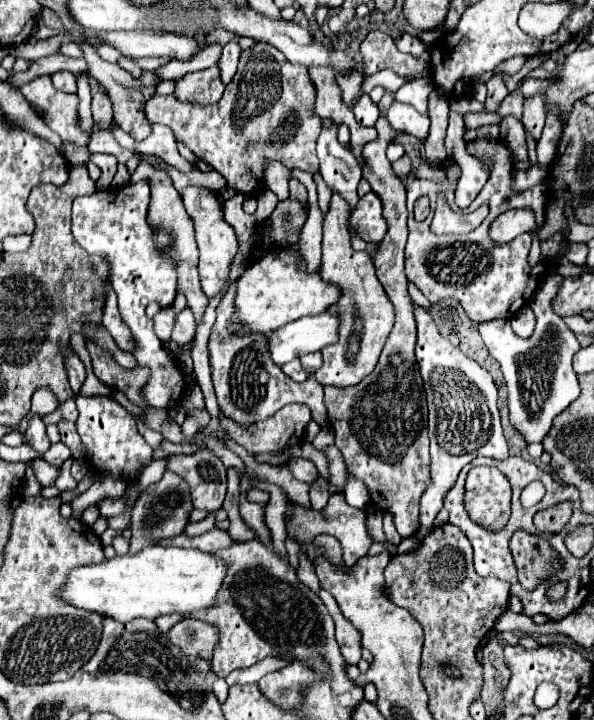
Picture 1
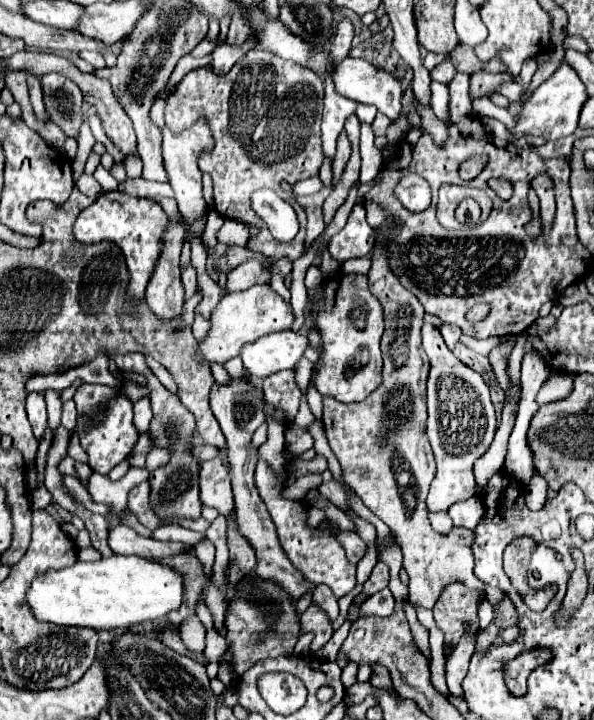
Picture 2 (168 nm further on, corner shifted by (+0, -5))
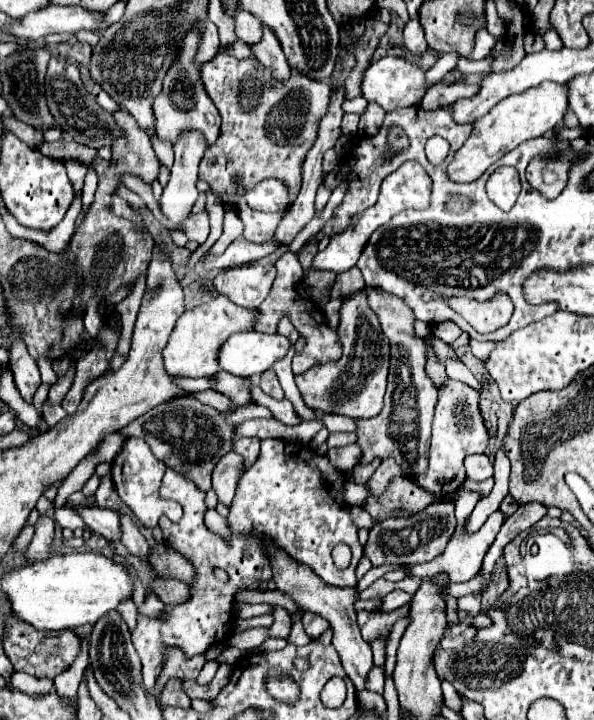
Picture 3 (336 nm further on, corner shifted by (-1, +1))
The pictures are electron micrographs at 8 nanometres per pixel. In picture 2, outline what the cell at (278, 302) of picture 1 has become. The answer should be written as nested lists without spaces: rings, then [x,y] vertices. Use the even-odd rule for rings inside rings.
[[[252,286],[242,292],[232,292],[222,298],[222,302],[210,314],[210,330],[202,342],[198,342],[198,350],[194,360],[198,364],[226,364],[230,358],[238,356],[246,342],[254,342],[260,336],[270,332],[280,332],[292,326],[292,308],[276,294],[270,286]]]

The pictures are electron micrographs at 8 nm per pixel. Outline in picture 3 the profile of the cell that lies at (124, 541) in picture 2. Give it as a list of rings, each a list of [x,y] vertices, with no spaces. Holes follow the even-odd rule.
[[[71,504],[85,520],[85,524],[105,536],[111,544],[119,544],[119,514],[113,512],[113,510],[107,510],[107,508],[99,508],[99,506],[93,506],[93,508],[87,508],[87,506],[79,506],[79,504]]]

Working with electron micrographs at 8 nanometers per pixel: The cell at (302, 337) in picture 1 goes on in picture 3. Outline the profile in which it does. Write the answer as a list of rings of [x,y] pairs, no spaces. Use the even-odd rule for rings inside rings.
[[[239,332],[229,336],[229,340],[219,350],[219,364],[223,370],[235,376],[259,376],[269,370],[275,362],[285,358],[291,342],[281,334],[263,332]]]

